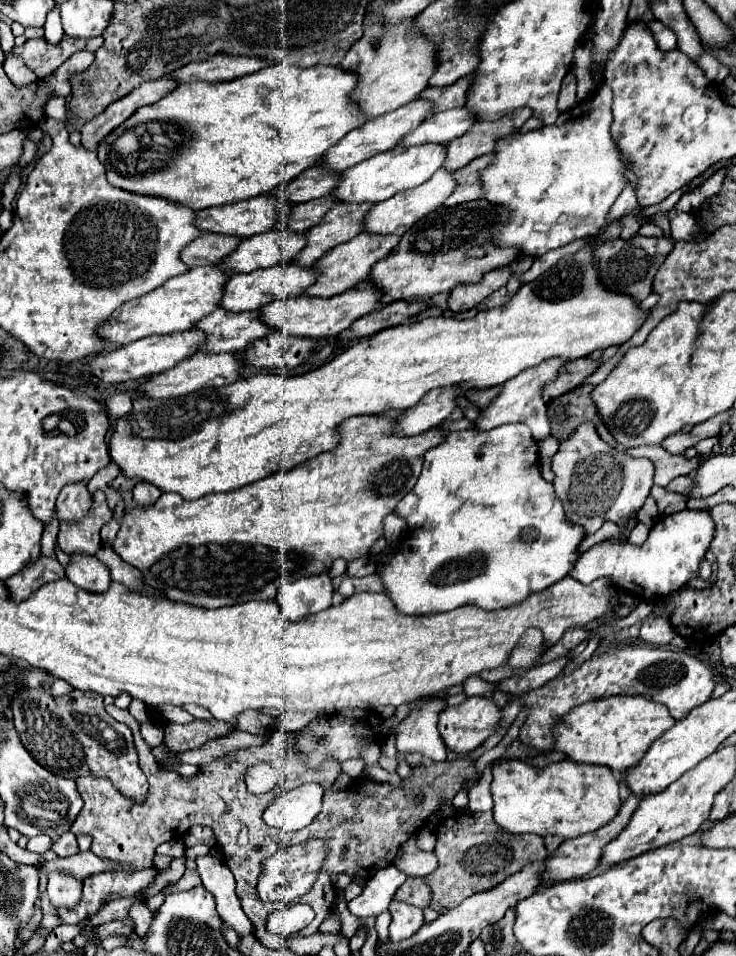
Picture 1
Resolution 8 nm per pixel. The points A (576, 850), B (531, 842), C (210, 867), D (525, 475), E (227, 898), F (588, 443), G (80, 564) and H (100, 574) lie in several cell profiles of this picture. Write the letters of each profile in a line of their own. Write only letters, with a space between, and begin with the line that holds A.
A
B
C E
D
F
G H

